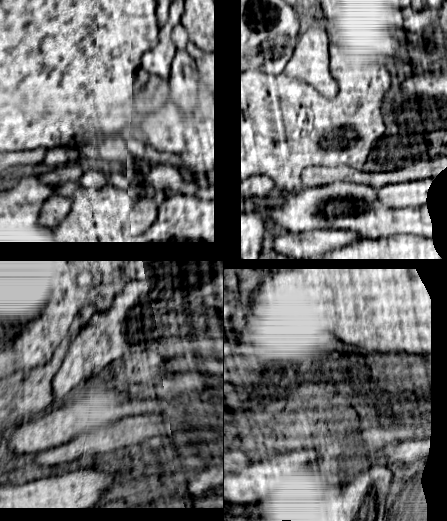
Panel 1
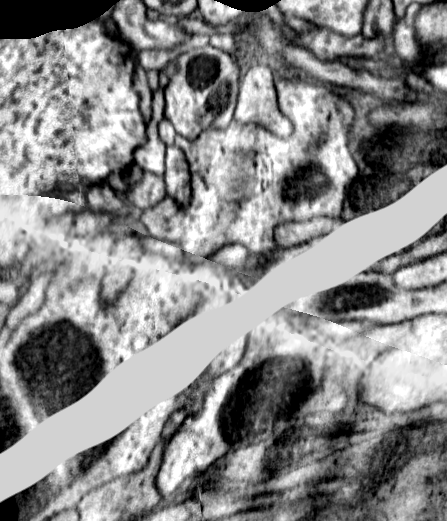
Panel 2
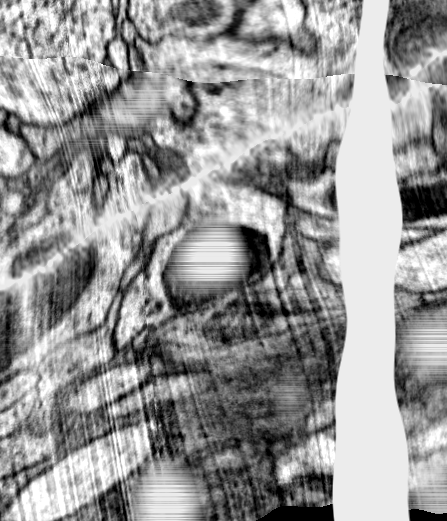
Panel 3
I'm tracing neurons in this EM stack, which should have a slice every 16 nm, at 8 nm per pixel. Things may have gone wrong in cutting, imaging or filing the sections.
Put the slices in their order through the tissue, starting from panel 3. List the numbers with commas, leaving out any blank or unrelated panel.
3, 2, 1

